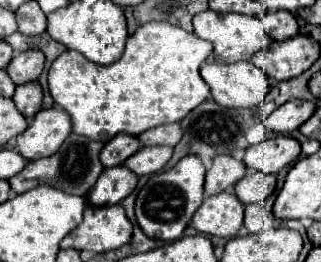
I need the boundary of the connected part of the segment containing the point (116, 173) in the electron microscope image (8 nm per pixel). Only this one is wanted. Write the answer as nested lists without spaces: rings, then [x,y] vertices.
[[[125,165],[109,167],[99,177],[99,183],[91,189],[89,203],[91,205],[117,205],[121,203],[137,185],[137,175],[131,173]]]

